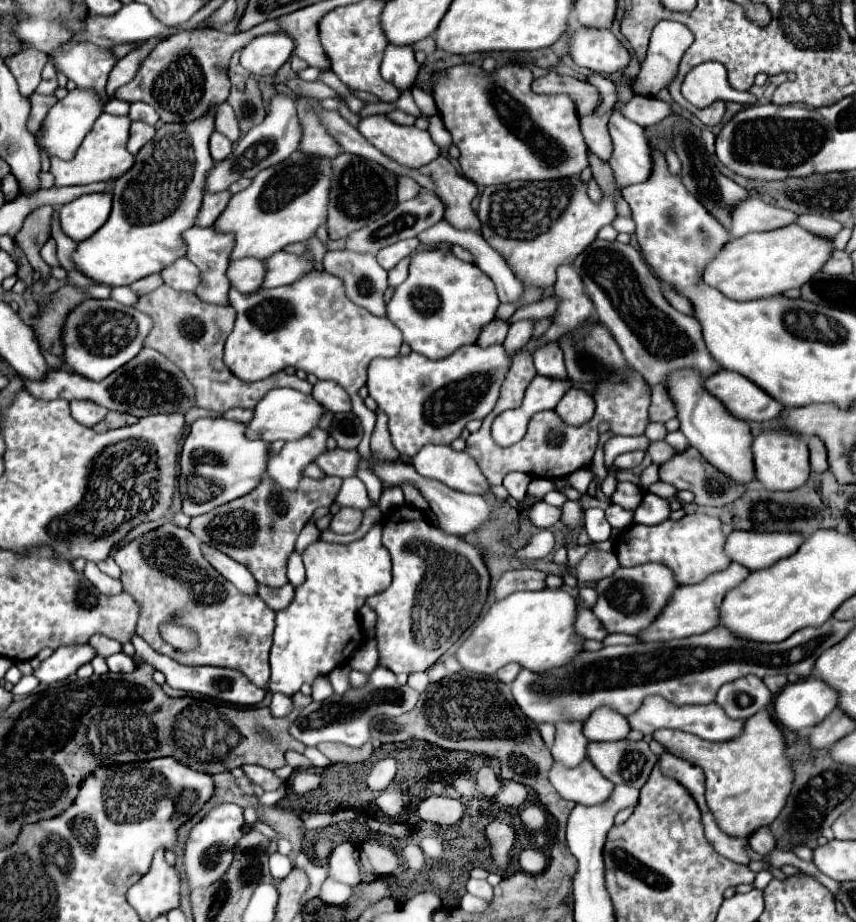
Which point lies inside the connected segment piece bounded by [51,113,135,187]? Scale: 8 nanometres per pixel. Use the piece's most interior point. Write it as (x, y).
(103, 156)

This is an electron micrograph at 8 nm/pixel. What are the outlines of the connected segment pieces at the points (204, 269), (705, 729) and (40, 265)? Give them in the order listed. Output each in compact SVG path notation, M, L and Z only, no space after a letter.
M191 227L183 233L183 243L187 245L187 259L201 271L201 285L195 289L195 295L211 305L229 305L229 281L225 277L225 271L229 267L229 255L233 249L233 235L217 233L213 227Z
M647 697L639 711L631 713L627 717L631 729L635 731L641 731L643 735L651 735L653 731L657 729L679 729L679 731L685 731L685 733L691 733L691 735L697 735L701 739L707 739L707 741L725 741L725 739L733 739L741 733L743 729L743 721L735 721L731 717L727 717L723 713L721 707L717 707L715 703L709 703L709 705L687 705L687 707L679 707L675 703L667 703L667 699L663 697Z
M43 205L41 209L33 211L33 213L25 219L21 231L15 235L17 245L19 245L19 247L23 249L23 253L27 255L31 267L41 273L41 279L47 279L47 277L49 277L49 265L41 259L39 251L41 251L43 243L45 243L45 241L49 239L49 235L51 235L51 213L53 213L53 209L51 209L49 205Z

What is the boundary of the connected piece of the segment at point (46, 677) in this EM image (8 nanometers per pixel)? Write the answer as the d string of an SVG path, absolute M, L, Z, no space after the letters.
M73 643L73 645L63 645L53 651L51 657L47 657L39 669L35 669L35 677L41 683L53 683L53 681L63 681L69 675L73 675L83 663L93 661L97 655L95 647L91 643Z

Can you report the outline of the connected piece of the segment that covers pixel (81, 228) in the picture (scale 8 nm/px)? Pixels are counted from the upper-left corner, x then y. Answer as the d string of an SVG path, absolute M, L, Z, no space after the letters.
M91 193L67 203L59 211L61 229L73 241L91 237L111 213L111 193Z

